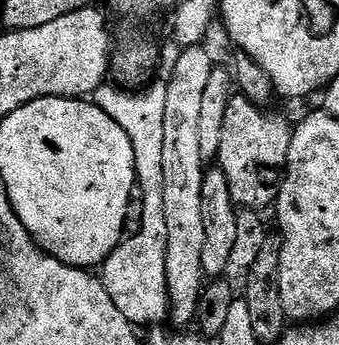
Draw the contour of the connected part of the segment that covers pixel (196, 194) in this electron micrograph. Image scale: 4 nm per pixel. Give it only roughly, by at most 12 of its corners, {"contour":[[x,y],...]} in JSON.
{"contour":[[185,47],[166,79],[166,303],[196,323],[206,286],[198,125],[214,70]]}

